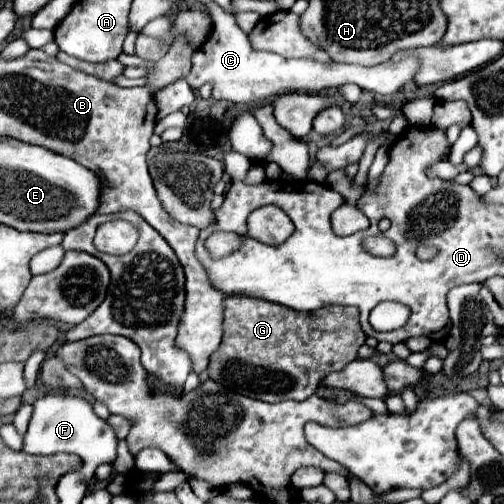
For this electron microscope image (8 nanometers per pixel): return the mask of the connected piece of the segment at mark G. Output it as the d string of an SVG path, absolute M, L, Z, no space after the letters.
M245 296L227 298L223 306L223 342L211 356L209 378L229 390L235 390L237 394L265 402L309 398L315 394L321 378L325 378L329 372L339 372L353 362L359 346L363 346L367 340L359 324L359 310L353 306L327 306L315 312L297 312Z

